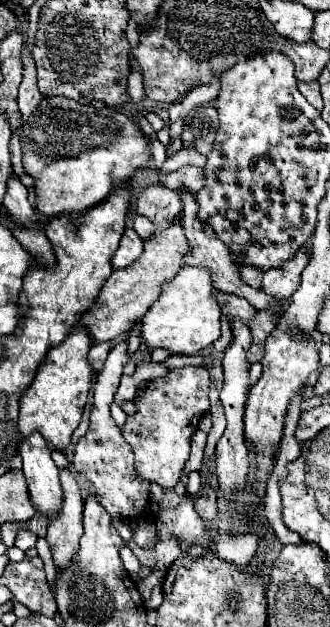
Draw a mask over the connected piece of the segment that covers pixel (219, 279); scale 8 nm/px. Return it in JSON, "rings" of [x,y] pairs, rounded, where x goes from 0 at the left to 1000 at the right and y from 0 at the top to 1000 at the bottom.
{"rings":[[[552,305],[552,324],[558,324],[558,340],[552,340],[552,362],[558,362],[558,372],[564,372],[564,384],[576,384],[576,410],[564,410],[558,423],[618,423],[624,429],[636,429],[642,435],[642,451],[648,451],[648,461],[673,464],[673,467],[697,467],[697,470],[721,470],[721,474],[739,474],[776,496],[794,496],[794,493],[824,493],[830,490],[830,474],[794,467],[788,461],[764,461],[752,458],[745,451],[721,448],[721,426],[709,426],[709,416],[697,410],[697,400],[691,394],[648,375],[648,368],[618,359],[606,349],[600,349],[600,324],[588,321],[588,308],[570,308],[570,305]]]}

